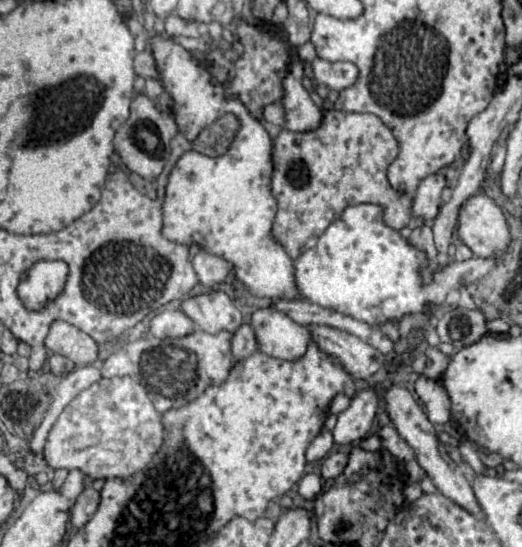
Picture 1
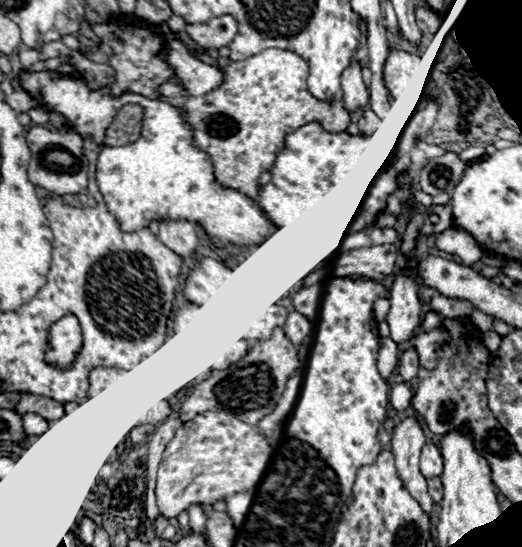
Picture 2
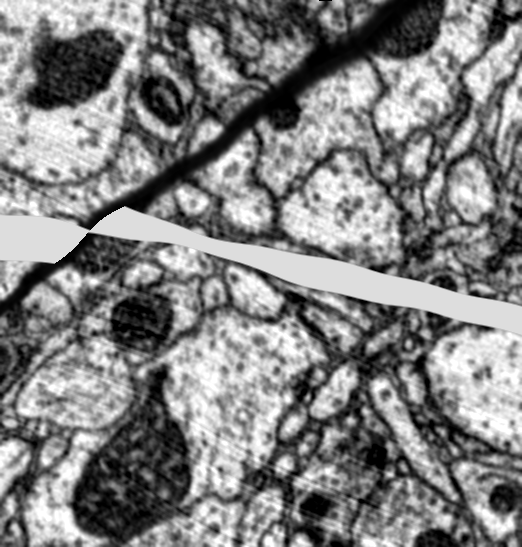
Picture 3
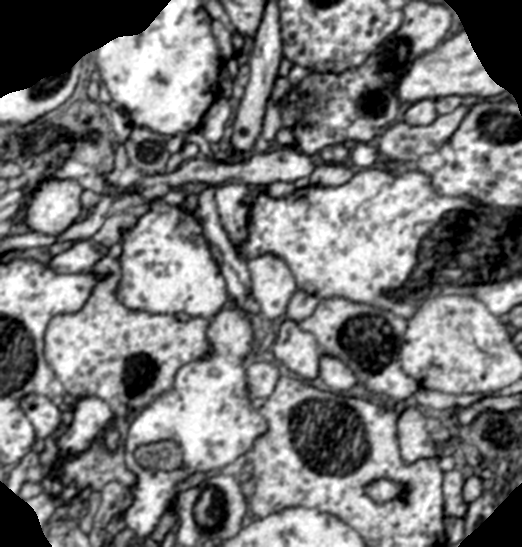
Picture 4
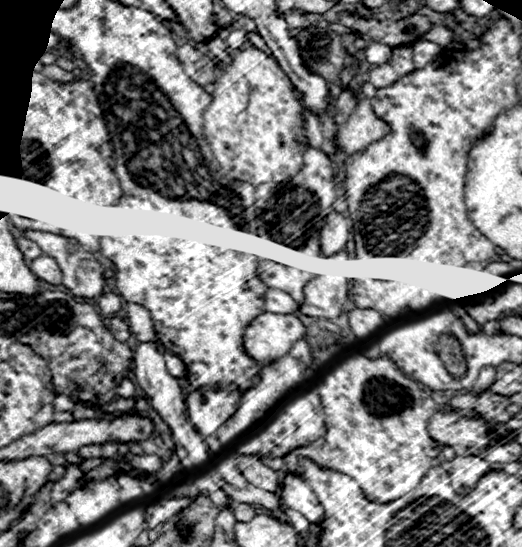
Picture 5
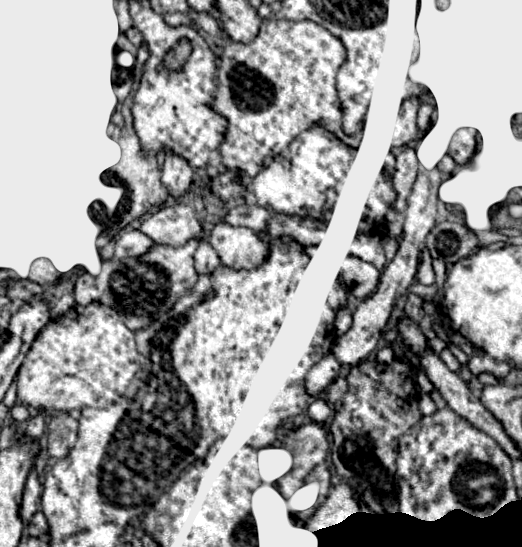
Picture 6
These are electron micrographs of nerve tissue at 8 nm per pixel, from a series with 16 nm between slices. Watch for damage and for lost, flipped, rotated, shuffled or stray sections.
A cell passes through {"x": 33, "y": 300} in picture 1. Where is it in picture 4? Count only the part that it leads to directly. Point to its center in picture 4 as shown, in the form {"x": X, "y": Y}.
{"x": 381, "y": 490}

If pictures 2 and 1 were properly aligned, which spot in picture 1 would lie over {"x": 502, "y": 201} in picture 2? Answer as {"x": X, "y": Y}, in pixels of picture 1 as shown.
{"x": 493, "y": 387}

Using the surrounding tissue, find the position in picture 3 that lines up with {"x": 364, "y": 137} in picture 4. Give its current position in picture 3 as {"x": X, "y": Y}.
{"x": 298, "y": 480}

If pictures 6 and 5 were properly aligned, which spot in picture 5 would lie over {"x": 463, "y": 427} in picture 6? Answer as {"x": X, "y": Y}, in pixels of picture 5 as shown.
{"x": 24, "y": 426}

